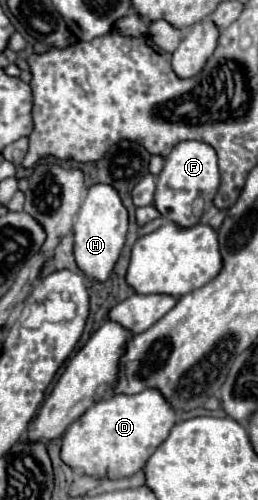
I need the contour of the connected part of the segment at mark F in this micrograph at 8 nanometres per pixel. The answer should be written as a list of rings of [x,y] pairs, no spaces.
[[[196,140],[180,142],[172,148],[168,158],[164,160],[162,172],[158,174],[154,206],[164,218],[176,222],[182,228],[190,228],[198,224],[198,218],[192,212],[194,200],[202,198],[206,208],[210,208],[218,186],[220,186],[220,172],[218,172],[218,160],[216,160],[214,148],[204,142],[196,142]]]

